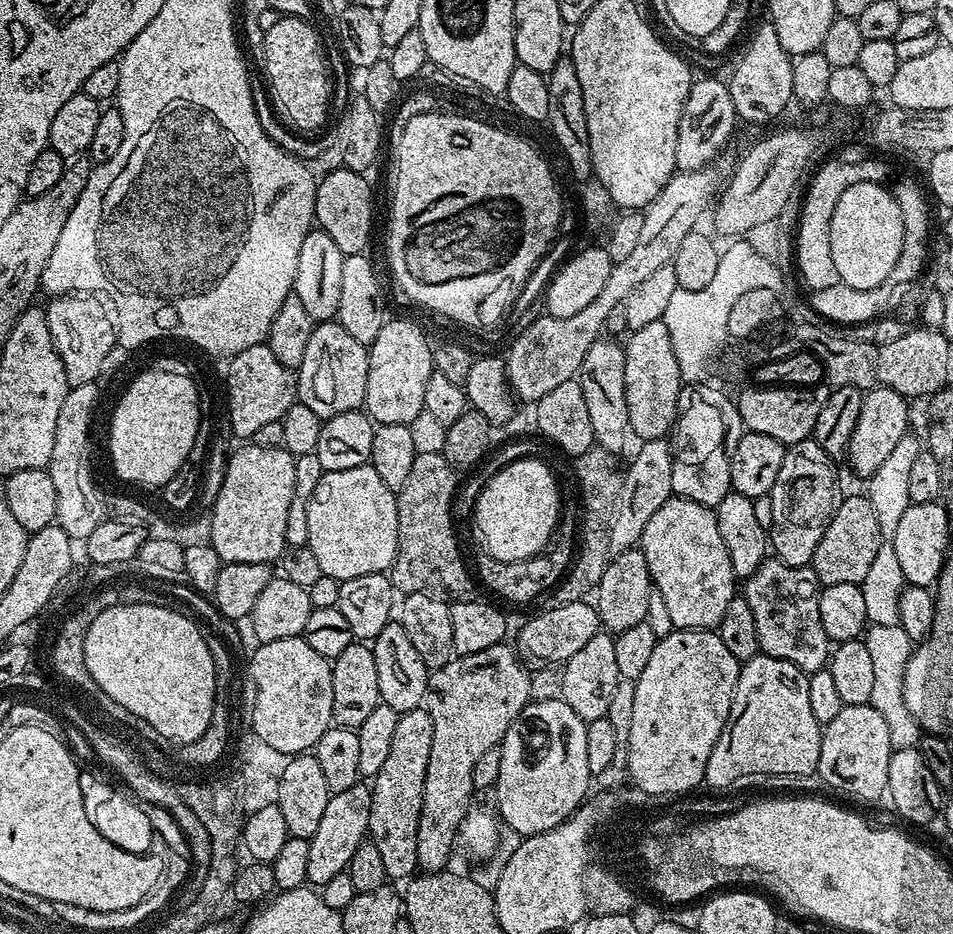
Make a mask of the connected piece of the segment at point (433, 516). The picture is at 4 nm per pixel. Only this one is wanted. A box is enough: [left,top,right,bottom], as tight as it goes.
[390,452,474,602]

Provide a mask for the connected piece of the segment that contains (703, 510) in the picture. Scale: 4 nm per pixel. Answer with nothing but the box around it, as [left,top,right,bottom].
[638,494,738,629]

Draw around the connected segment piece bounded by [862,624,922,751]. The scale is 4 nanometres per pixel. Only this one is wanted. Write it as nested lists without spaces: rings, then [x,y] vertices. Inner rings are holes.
[[[871,624],[865,629],[862,639],[873,664],[873,687],[868,703],[874,706],[874,710],[885,719],[893,751],[917,747],[922,730],[913,715],[906,709],[904,696],[905,663],[912,656],[914,641],[899,624],[894,626]]]

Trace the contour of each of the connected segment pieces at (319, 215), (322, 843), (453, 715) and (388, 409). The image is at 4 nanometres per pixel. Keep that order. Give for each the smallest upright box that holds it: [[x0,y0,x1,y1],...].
[[315,166,372,257],[306,782,372,886],[418,643,530,873],[364,319,433,424]]

